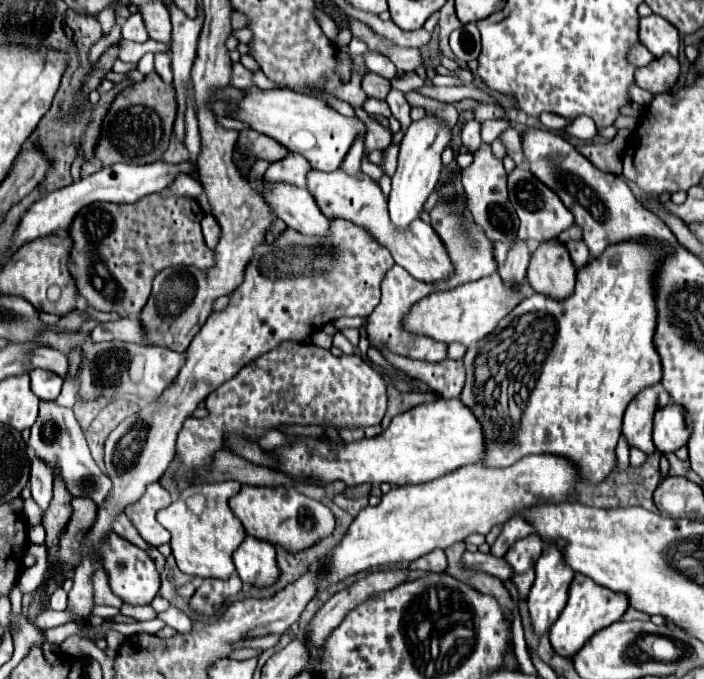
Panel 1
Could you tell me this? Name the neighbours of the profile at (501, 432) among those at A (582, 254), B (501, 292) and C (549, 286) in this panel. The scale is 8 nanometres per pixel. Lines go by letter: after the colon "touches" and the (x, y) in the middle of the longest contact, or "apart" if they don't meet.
A: touches (585, 264)
B: touches (497, 324)
C: touches (564, 297)

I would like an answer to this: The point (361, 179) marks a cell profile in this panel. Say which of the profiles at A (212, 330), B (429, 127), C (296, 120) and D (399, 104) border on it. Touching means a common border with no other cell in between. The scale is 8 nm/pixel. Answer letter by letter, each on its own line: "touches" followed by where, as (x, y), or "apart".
A: touches (375, 240)
B: touches (391, 218)
C: touches (325, 171)
D: apart

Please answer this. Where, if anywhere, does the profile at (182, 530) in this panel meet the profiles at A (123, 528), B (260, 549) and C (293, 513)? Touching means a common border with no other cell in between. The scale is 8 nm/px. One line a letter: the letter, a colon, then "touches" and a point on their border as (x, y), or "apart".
A: apart
B: touches (235, 550)
C: touches (233, 512)

